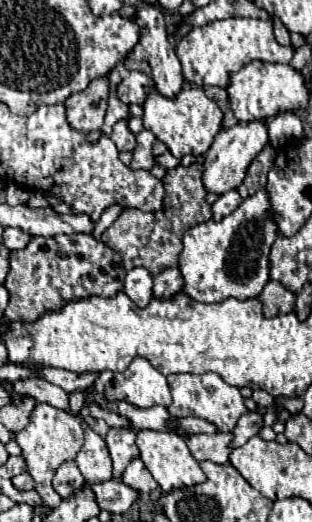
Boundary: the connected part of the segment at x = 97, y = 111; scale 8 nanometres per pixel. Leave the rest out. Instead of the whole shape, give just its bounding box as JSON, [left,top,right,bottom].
[67,77,109,133]

